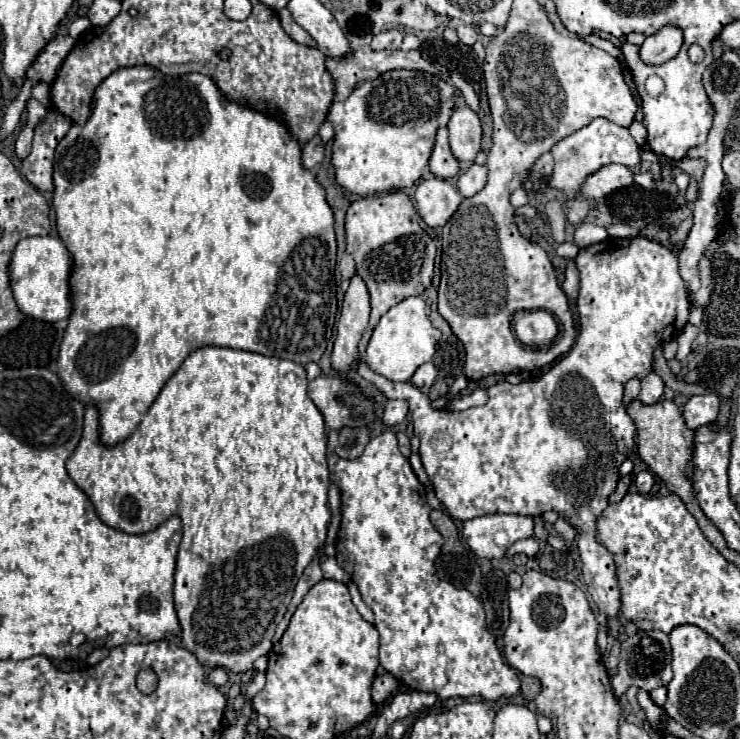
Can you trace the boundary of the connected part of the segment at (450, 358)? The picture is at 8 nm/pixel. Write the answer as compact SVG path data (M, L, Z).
M431 313L429 321L443 333L439 339L433 363L437 365L439 379L443 379L447 385L451 385L455 381L455 377L459 377L463 373L465 349L463 349L461 341L455 337L455 333L451 331L449 323L439 313Z

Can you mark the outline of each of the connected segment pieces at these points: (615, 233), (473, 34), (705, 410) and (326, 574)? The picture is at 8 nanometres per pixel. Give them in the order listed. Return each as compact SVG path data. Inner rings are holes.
M613 223L609 229L607 229L607 233L611 235L611 237L637 237L639 235L639 229L635 229L635 227L631 227L629 223Z
M457 25L457 35L459 35L459 39L465 43L465 45L473 45L477 39L479 39L479 31L477 31L477 27L473 27L473 25Z
M707 393L707 395L697 395L691 397L683 409L683 417L685 423L689 425L689 429L699 429L701 425L709 425L717 419L719 413L719 397L715 393Z
M323 553L321 568L324 579L333 579L333 581L341 581L341 583L349 581L349 575L338 566L334 557L328 557Z

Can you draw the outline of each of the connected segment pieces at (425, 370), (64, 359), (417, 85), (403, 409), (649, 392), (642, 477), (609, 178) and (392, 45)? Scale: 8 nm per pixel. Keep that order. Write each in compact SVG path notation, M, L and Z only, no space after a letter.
M423 363L415 373L413 373L413 377L411 377L411 383L415 385L415 387L431 387L433 385L433 381L435 381L435 377L437 377L437 371L435 371L435 367L433 367L433 363Z
M135 65L135 67L121 67L117 71L113 71L97 89L93 95L93 103L89 109L89 119L87 123L79 125L73 123L71 129L67 131L67 135L59 141L57 151L55 151L55 165L53 165L53 183L55 183L55 191L53 191L52 206L56 213L56 228L59 231L59 237L63 239L63 243L67 245L71 257L73 257L73 271L69 277L71 289L73 289L73 313L69 317L69 325L61 343L61 351L59 351L59 377L65 385L65 389L69 389L69 393L73 393L73 397L77 397L83 403L93 403L99 409L101 415L101 441L105 445L115 445L121 443L123 439L127 439L137 425L141 423L141 419L145 417L145 413L149 411L151 403L155 401L155 397L159 395L159 391L163 389L163 385L167 383L167 379L179 369L179 365L183 363L183 359L201 345L217 345L217 347L231 347L231 349L243 349L243 351L253 351L253 353L261 353L261 355L271 355L271 357L279 357L279 359L289 359L295 363L309 363L309 361L319 361L327 341L331 339L331 327L335 323L335 313L337 313L337 299L335 299L335 277L333 277L333 269L335 269L335 251L337 251L337 243L335 243L335 231L333 231L333 211L325 199L325 189L321 187L321 183L317 181L317 177L305 169L301 165L301 145L295 141L295 137L289 131L289 125L283 121L281 113L265 113L265 111L257 111L249 105L241 105L235 101L227 101L225 95L219 91L219 87L215 85L215 81L207 75L201 73L189 73L189 75L181 75L181 77L171 77L171 75L163 75L161 71L147 67L147 65Z
M397 69L365 81L343 103L333 103L327 119L335 129L335 179L361 197L413 187L431 157L439 127L447 127L457 89L437 75Z
M395 399L395 401L387 401L385 405L385 413L383 413L383 423L389 427L399 425L409 411L409 403L405 399Z
M649 373L643 381L641 381L641 391L639 391L639 397L637 401L641 401L643 405L653 405L659 401L661 393L663 393L663 381L659 375L655 373Z
M641 471L635 475L635 487L639 493L649 493L653 485L653 475L649 471Z
M607 165L605 169L599 169L597 173L593 173L593 177L589 177L589 181L585 181L585 189L581 191L587 199L599 199L629 185L633 185L631 169L627 169L625 165Z
M389 29L389 31L379 33L377 37L373 37L371 49L373 49L373 51L381 51L381 49L399 49L401 43L403 43L403 31L401 31L401 29Z

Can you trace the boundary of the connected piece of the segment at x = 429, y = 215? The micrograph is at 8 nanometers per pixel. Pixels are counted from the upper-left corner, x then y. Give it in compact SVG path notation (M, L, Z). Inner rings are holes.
M421 179L415 191L415 203L421 219L429 227L443 227L461 205L457 187L445 179Z

